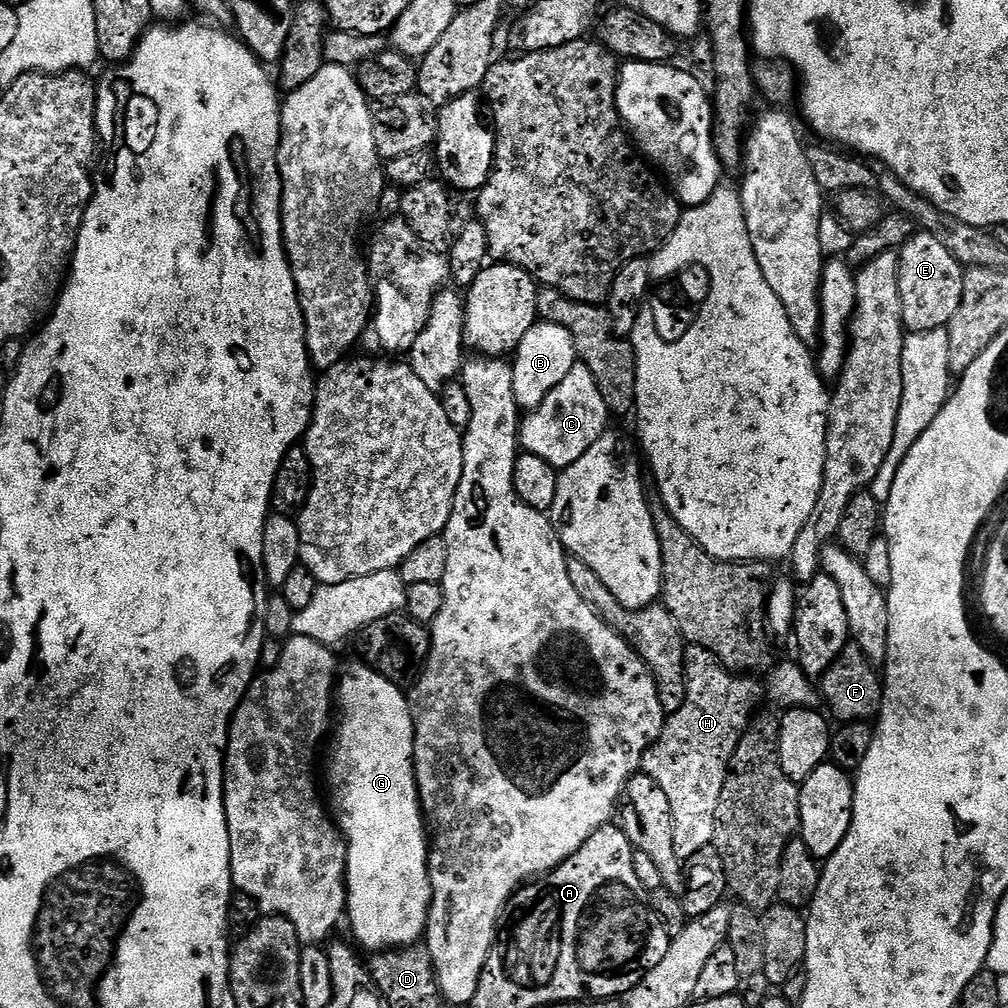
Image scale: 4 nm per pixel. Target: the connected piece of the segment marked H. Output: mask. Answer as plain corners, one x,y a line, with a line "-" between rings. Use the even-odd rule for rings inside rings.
688,644
684,654
686,691
684,705
664,721
660,739
653,742
644,756
643,775
654,778
670,798
674,814
674,854
682,861
698,850
709,847
714,838
714,818
728,764
744,731
754,719
760,704
760,684
748,674
733,674
723,668
714,654
702,646

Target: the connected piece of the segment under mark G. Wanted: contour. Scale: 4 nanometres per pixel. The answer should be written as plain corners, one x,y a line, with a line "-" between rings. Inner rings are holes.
357,662
338,680
338,723
334,728
334,736
335,732
336,741
332,744
332,757
328,760
328,788
332,791
330,808
335,823
348,843
347,923
352,923
352,932
357,940
355,943
361,949
369,948
372,954
415,945
419,941
416,939
425,935
432,901
432,883
428,873
430,836
426,831
426,817
416,789
416,735
412,708
401,685
390,682
367,664

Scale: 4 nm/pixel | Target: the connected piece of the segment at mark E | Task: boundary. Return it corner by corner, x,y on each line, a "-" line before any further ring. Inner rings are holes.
920,230
899,249
902,319
908,332
947,328
962,302
965,269
929,232

